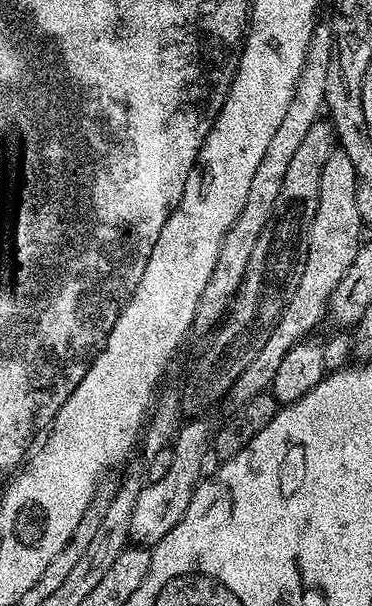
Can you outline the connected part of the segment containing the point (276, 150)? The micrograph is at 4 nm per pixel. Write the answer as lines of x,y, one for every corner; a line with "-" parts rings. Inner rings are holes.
323,21
318,22
311,33
309,47
306,49
305,63
302,65
301,73
294,87
293,99
289,101
289,107
286,108
280,126
274,131
268,146
265,147
264,157
256,170
259,177
263,177
263,173
267,173
267,177
285,177
286,168
289,167
294,152
301,147
301,142
305,139
309,128
320,118
325,107
325,80
332,47
332,35
330,24

